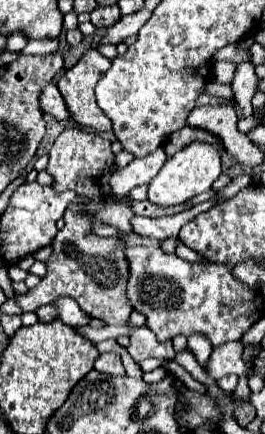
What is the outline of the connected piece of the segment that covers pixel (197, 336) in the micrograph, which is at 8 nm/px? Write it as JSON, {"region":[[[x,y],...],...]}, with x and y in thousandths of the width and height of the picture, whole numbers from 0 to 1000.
{"region":[[[736,765],[736,770],[721,770],[721,774],[706,779],[706,797],[713,797],[713,806],[736,816],[743,834],[751,834],[758,843],[774,843],[781,825],[789,825],[789,816],[796,816],[796,806],[804,806],[796,783],[789,783],[774,770]]]}

